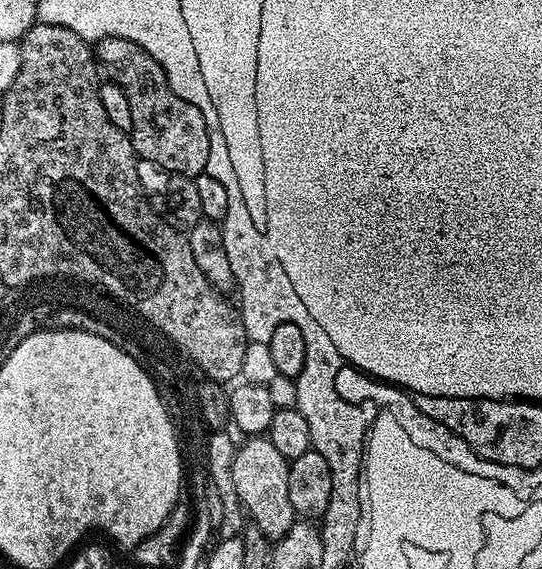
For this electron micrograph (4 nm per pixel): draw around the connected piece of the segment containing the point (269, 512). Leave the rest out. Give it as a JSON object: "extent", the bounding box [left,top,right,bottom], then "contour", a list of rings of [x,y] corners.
{"extent":[231,435,296,543],"contour":[[[254,435],[247,445],[233,450],[231,459],[231,479],[239,502],[252,520],[253,528],[259,529],[266,536],[267,542],[273,543],[282,538],[293,527],[296,514],[292,501],[288,499],[288,471],[290,462],[276,447],[272,447],[269,436]]]}

